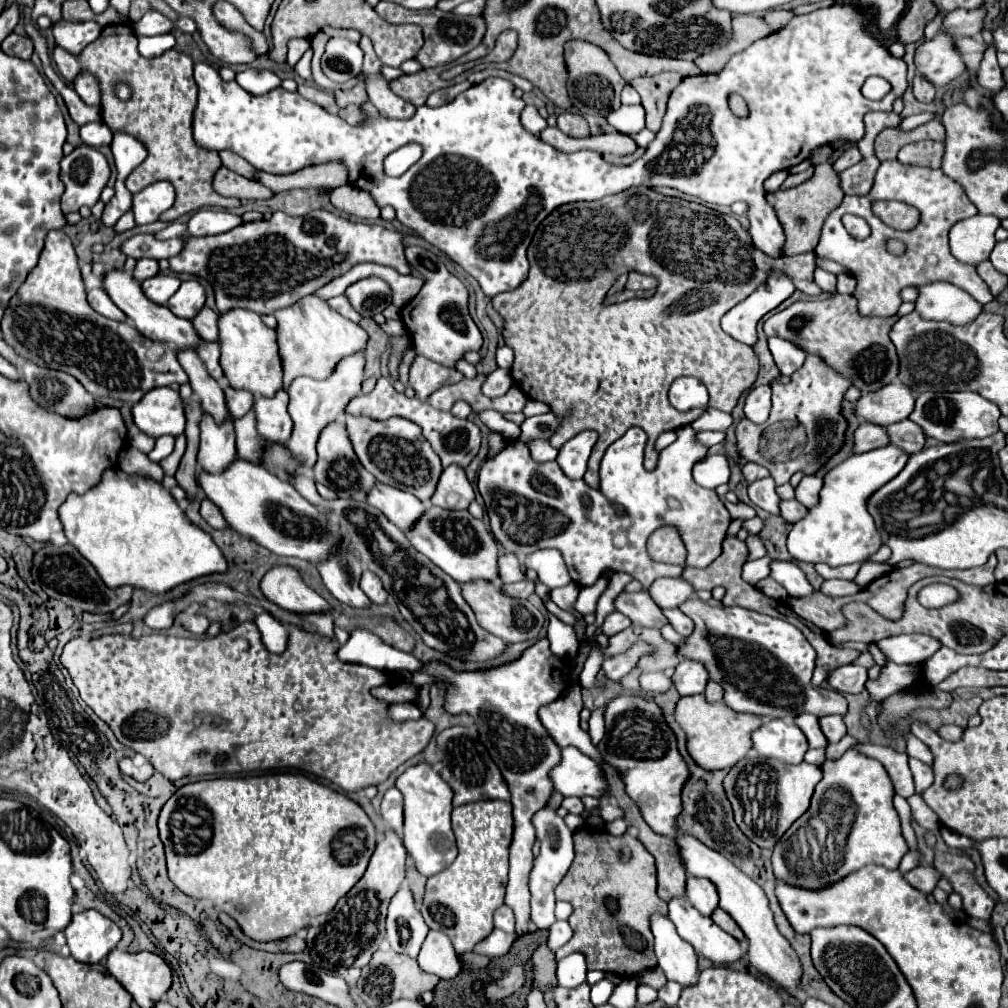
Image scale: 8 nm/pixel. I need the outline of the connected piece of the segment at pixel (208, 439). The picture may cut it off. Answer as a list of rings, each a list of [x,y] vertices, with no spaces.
[[[208,413],[200,423],[200,451],[198,451],[198,473],[208,471],[212,475],[222,473],[238,459],[234,425],[218,425]]]

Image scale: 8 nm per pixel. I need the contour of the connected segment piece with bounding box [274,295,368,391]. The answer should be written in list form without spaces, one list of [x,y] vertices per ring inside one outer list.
[[[308,295],[298,303],[294,303],[292,307],[278,309],[274,317],[278,321],[276,335],[278,335],[286,391],[296,377],[312,377],[318,381],[330,377],[332,369],[336,369],[340,359],[364,351],[368,343],[368,333],[358,323],[344,319],[342,315],[332,311],[324,299],[316,295]]]

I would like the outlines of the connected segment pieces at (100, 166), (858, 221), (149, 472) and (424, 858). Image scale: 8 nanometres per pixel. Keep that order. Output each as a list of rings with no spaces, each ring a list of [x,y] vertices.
[[[88,145],[76,147],[60,161],[60,177],[66,185],[62,195],[62,213],[76,213],[80,207],[92,207],[108,183],[110,167],[106,157]]]
[[[845,214],[842,217],[842,222],[850,235],[856,239],[864,239],[871,233],[868,223],[858,216]]]
[[[128,447],[128,451],[124,449],[122,455],[120,455],[120,461],[118,461],[120,469],[128,475],[140,475],[140,477],[146,477],[146,479],[154,479],[154,481],[160,481],[162,483],[162,477],[164,473],[160,473],[160,465],[150,461],[148,455],[140,453],[138,449],[134,447]]]
[[[428,763],[408,767],[402,775],[398,775],[396,787],[404,795],[404,847],[414,859],[416,869],[424,877],[432,877],[452,865],[458,855],[454,833],[450,829],[452,789]]]

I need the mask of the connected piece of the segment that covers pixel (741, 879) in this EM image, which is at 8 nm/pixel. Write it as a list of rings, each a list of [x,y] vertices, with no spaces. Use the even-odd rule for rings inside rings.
[[[678,833],[676,845],[680,849],[680,861],[686,869],[686,873],[690,877],[708,879],[716,885],[716,891],[720,895],[720,909],[724,909],[728,915],[732,915],[732,919],[738,923],[738,927],[744,931],[744,935],[750,943],[750,949],[748,949],[750,965],[758,973],[766,975],[772,983],[776,983],[778,987],[782,987],[794,995],[798,991],[798,981],[800,981],[800,961],[798,961],[796,951],[776,929],[776,923],[772,919],[772,911],[768,907],[768,899],[766,899],[762,887],[756,885],[744,873],[740,873],[740,869],[736,865],[732,865],[726,857],[708,849],[704,843],[696,841],[692,835]]]

